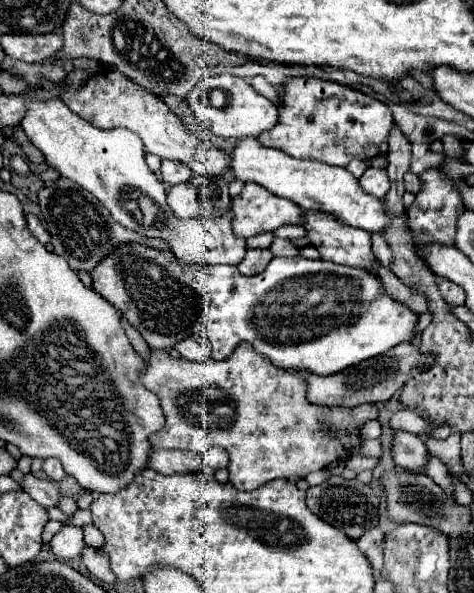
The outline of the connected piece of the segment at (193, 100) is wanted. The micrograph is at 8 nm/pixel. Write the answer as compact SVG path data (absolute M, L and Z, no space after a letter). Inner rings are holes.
M228 73L214 75L214 77L206 77L200 83L196 83L192 87L192 91L188 93L186 103L188 103L188 107L194 113L194 117L200 123L204 123L214 135L224 137L224 139L228 139L228 137L238 139L238 137L244 137L244 135L256 137L258 133L262 133L266 129L272 129L276 125L276 121L278 121L276 105L272 101L268 101L266 97L262 97L260 93L256 93L246 79L240 79L240 77L234 77L234 75L228 75ZM210 89L220 89L224 93L224 97L226 97L226 105L224 107L216 109L216 107L212 107L208 103L206 93Z

